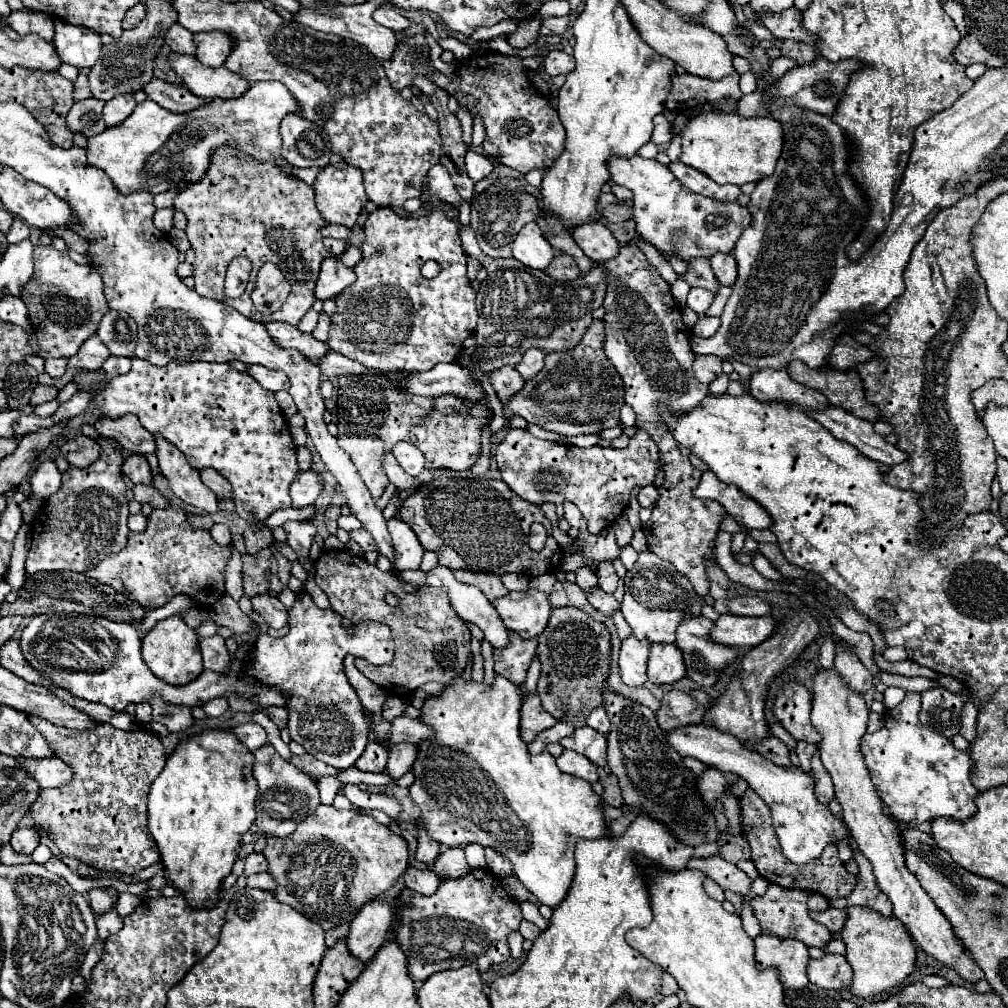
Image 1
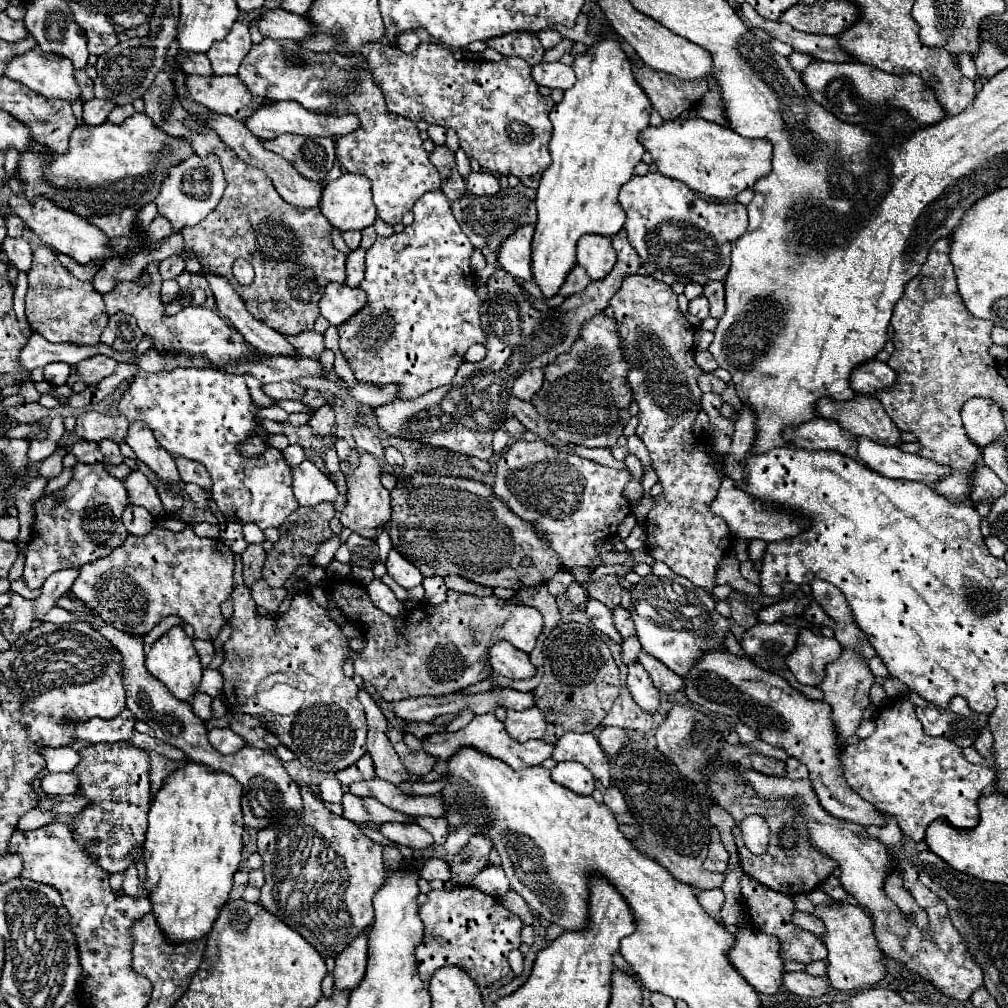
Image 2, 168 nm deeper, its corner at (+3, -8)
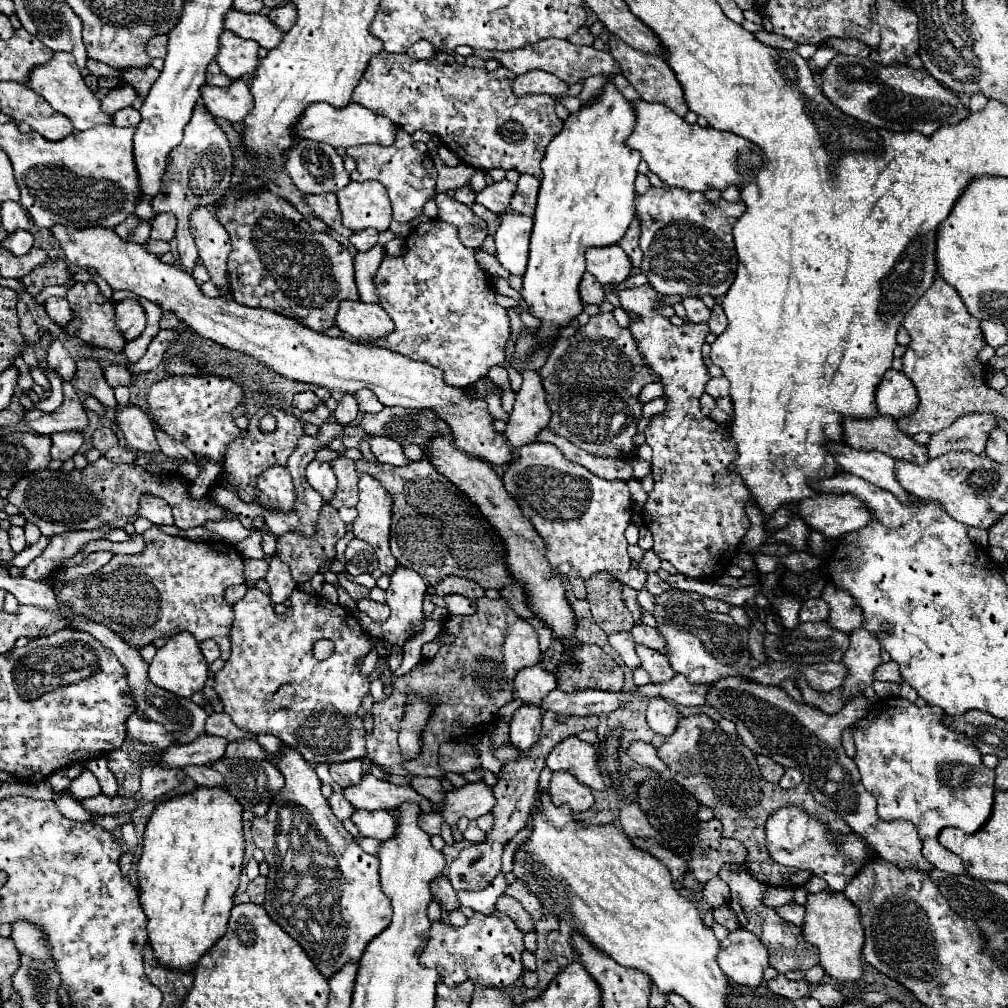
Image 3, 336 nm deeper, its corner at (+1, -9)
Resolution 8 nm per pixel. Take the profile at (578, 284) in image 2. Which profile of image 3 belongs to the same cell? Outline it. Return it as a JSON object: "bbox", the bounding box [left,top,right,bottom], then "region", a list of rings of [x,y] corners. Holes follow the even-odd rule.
{"bbox":[580,273,604,305],"region":[[[584,273],[582,281],[580,281],[580,297],[582,297],[582,303],[588,305],[588,303],[602,303],[604,299],[604,289],[602,285],[590,275],[590,273]]]}

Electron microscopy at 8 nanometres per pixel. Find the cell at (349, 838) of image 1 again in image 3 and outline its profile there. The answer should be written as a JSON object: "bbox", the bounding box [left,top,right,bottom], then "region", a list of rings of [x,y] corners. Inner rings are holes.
{"bbox":[252,747,392,977],"region":[[[288,747],[282,749],[276,767],[284,775],[286,785],[274,797],[270,811],[252,821],[254,843],[264,851],[264,859],[270,865],[262,907],[302,945],[318,971],[324,977],[332,977],[344,963],[360,961],[368,941],[388,927],[392,907],[378,885],[378,855],[364,853],[356,839],[344,829],[342,821],[336,819],[320,791],[322,781],[314,767],[298,751]],[[292,839],[300,839],[298,849]],[[282,871],[292,877],[294,883],[296,877],[314,877],[316,891],[300,903],[282,905]]]}

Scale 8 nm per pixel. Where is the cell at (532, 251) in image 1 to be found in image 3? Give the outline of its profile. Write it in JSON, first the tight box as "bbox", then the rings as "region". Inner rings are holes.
{"bbox":[496,213,532,277],"region":[[[502,213],[502,225],[498,227],[496,259],[512,275],[522,277],[528,263],[528,241],[532,233],[532,219],[520,213]]]}

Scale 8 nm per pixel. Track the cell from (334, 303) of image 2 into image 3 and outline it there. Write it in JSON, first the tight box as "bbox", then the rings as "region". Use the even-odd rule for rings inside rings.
{"bbox":[336,301,394,339],"region":[[[344,301],[336,313],[336,327],[354,339],[378,339],[394,329],[392,319],[380,305]]]}

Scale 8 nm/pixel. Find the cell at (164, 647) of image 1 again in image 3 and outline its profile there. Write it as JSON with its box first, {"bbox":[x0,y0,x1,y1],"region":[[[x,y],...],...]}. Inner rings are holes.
{"bbox":[150,631,208,697],"region":[[[184,631],[172,635],[166,641],[166,645],[162,645],[156,651],[150,663],[150,681],[180,697],[192,697],[206,685],[206,679],[208,679],[208,663],[198,647],[198,641],[194,639],[194,635],[186,635]]]}

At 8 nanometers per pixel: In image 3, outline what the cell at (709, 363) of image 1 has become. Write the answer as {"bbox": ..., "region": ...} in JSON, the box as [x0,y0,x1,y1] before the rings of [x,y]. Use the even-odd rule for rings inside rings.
{"bbox":[706,377,728,399],"region":[[[718,377],[718,379],[710,379],[706,385],[706,393],[712,395],[714,399],[728,395],[728,379],[726,377]]]}

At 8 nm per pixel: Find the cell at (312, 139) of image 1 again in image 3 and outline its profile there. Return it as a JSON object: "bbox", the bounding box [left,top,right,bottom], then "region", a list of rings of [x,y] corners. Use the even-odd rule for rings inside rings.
{"bbox":[284,139,350,193],"region":[[[300,139],[294,147],[284,151],[284,157],[286,157],[284,167],[286,167],[288,175],[292,177],[294,185],[304,193],[330,193],[330,191],[336,193],[342,187],[346,187],[348,181],[350,181],[350,175],[344,169],[342,157],[330,145]]]}

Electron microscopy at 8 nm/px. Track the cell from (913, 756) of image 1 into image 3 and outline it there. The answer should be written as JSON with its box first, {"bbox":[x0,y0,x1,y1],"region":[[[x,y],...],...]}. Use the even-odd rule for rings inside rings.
{"bbox":[852,697,994,873],"region":[[[888,697],[874,703],[870,709],[870,715],[862,719],[860,723],[852,725],[854,741],[856,741],[856,755],[854,763],[858,765],[858,771],[862,775],[862,785],[868,793],[872,793],[878,801],[878,815],[884,821],[892,819],[904,819],[910,821],[920,835],[920,841],[924,843],[922,855],[928,859],[934,867],[948,871],[948,873],[966,873],[962,867],[960,857],[954,853],[948,853],[938,843],[938,833],[944,827],[958,827],[963,832],[970,834],[978,831],[992,811],[994,801],[994,771],[982,765],[980,751],[956,731],[942,725],[944,711],[934,705],[916,707],[908,699],[902,697]]]}

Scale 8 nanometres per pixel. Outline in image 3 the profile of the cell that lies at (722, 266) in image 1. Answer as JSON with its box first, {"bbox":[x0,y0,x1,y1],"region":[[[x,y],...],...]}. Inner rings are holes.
{"bbox":[708,299,726,335],"region":[[[716,299],[716,305],[714,305],[714,309],[712,309],[712,317],[710,317],[710,321],[708,321],[708,325],[710,325],[710,331],[714,333],[714,335],[720,335],[724,329],[726,329],[726,315],[724,315],[724,311],[722,311],[722,305],[720,305],[720,301]]]}

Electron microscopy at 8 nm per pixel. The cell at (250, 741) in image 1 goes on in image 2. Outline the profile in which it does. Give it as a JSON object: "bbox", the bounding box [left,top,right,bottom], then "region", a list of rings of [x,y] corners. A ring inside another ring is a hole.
{"bbox":[208,728,244,754],"region":[[[212,728],[208,732],[208,742],[220,754],[234,754],[240,748],[244,748],[244,742],[230,728]]]}

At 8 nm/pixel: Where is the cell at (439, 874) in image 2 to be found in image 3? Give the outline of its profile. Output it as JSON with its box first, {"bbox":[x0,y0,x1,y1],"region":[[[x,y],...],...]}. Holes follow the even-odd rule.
{"bbox":[432,875,458,911],"region":[[[438,875],[434,881],[432,881],[432,893],[440,899],[440,903],[446,905],[446,911],[452,911],[458,907],[458,899],[456,899],[456,891],[452,887],[452,883],[448,883],[448,877],[446,875]]]}

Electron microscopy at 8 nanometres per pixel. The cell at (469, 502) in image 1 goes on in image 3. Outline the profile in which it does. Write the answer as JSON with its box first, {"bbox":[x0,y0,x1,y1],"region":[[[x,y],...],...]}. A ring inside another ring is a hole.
{"bbox":[358,459,514,589],"region":[[[366,459],[358,461],[358,473],[370,473],[374,475],[382,487],[392,493],[394,505],[392,505],[392,529],[390,529],[390,549],[392,555],[398,559],[400,565],[414,569],[426,585],[434,587],[448,575],[466,577],[474,583],[478,583],[484,589],[504,589],[508,583],[514,583],[512,573],[506,565],[506,547],[500,535],[496,535],[496,529],[480,515],[480,509],[466,499],[466,495],[444,475],[436,471],[436,467],[430,465],[430,461],[416,461],[408,463],[404,467],[392,467],[392,465],[374,465]]]}

